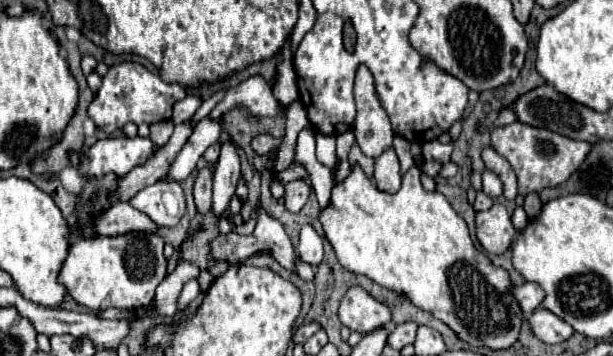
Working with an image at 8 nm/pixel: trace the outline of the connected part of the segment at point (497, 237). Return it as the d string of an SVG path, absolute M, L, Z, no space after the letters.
M494 202L490 210L476 214L476 234L490 254L504 254L510 248L516 230L506 208L500 202Z

